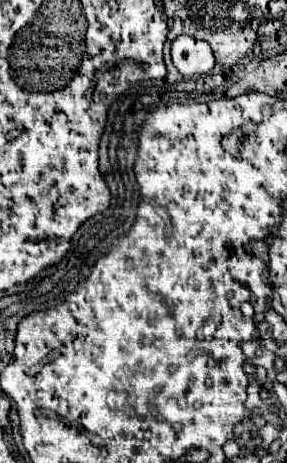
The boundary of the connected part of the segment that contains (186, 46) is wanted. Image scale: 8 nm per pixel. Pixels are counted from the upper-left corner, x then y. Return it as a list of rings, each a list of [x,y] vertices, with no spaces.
[[[177,36],[171,44],[171,56],[183,76],[209,74],[215,66],[211,46],[203,40],[195,40],[193,36]]]

